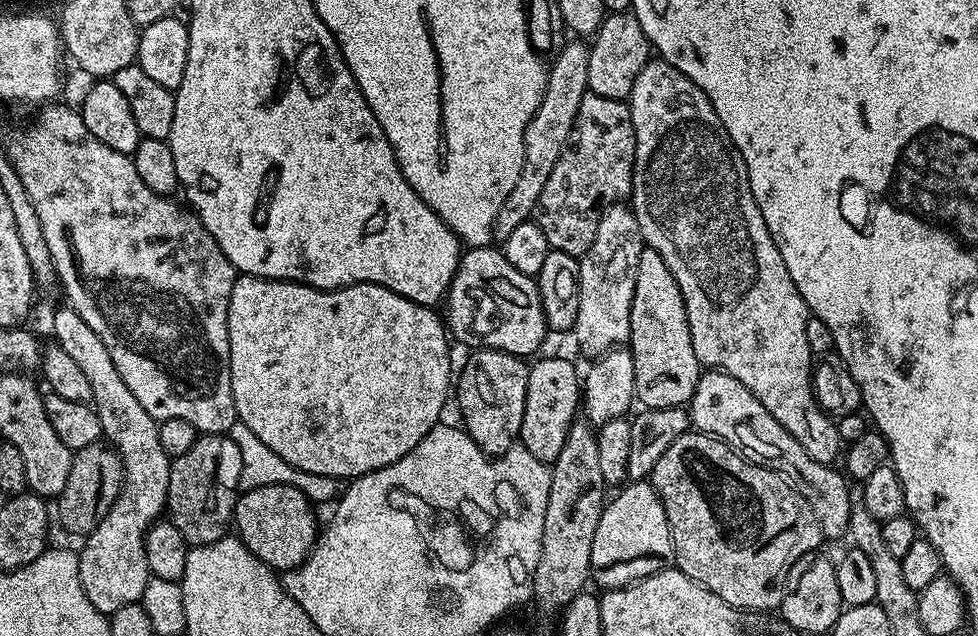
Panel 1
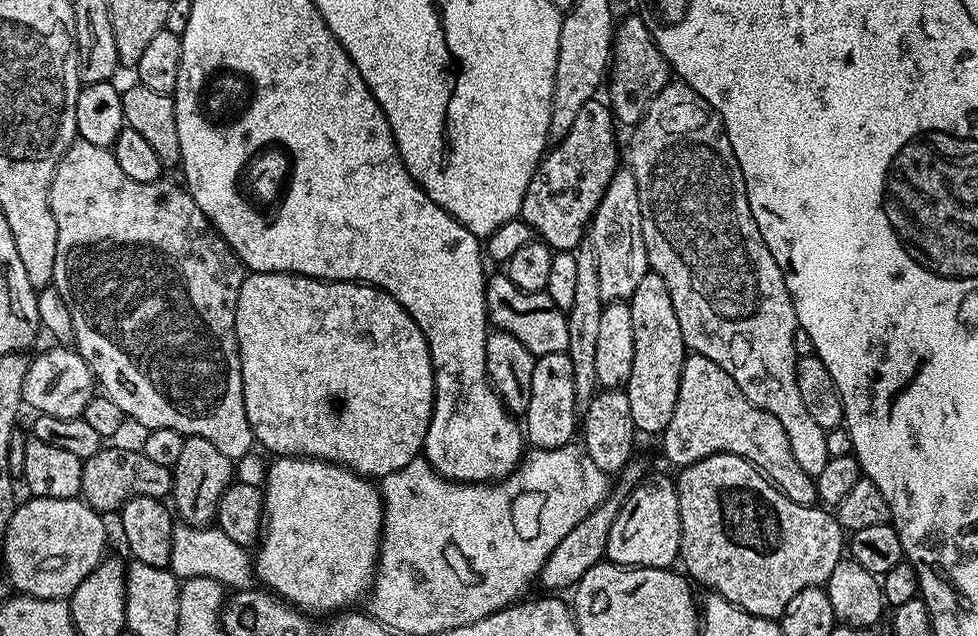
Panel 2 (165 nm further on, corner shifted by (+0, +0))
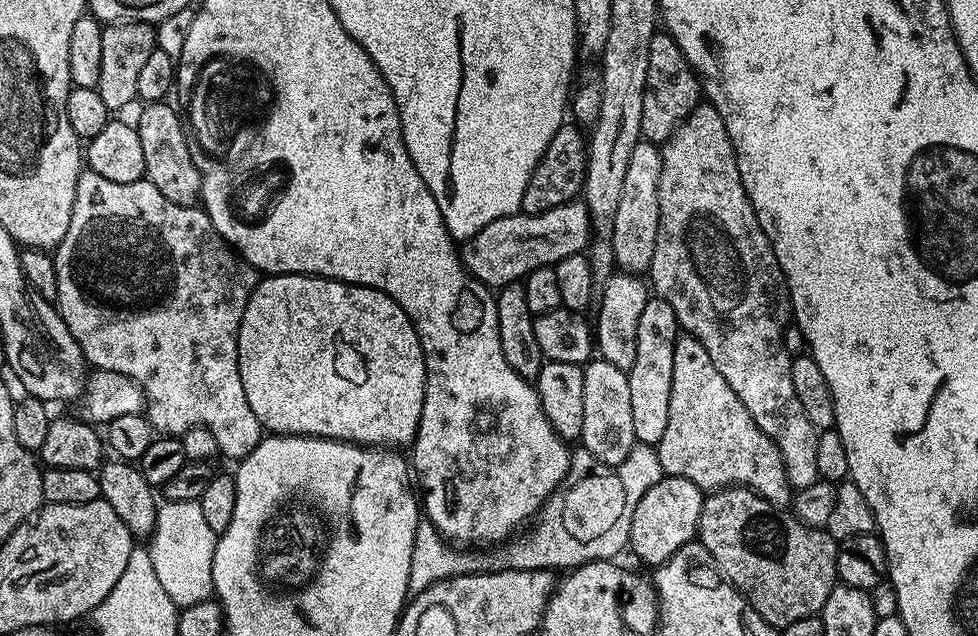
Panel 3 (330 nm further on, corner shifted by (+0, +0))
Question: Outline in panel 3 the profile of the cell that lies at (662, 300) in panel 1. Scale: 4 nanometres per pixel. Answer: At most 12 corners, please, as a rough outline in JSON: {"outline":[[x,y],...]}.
{"outline":[[649,295],[627,369],[634,434],[659,444],[670,422],[676,315]]}

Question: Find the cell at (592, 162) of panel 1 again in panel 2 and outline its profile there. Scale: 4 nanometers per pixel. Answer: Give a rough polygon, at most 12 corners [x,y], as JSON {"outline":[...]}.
{"outline":[[593,98],[545,151],[519,219],[549,248],[585,243],[618,167]]}

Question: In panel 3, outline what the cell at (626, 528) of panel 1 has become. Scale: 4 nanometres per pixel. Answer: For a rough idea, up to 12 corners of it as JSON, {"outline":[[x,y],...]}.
{"outline":[[664,475],[642,494],[628,535],[665,564],[697,535],[705,493]]}

